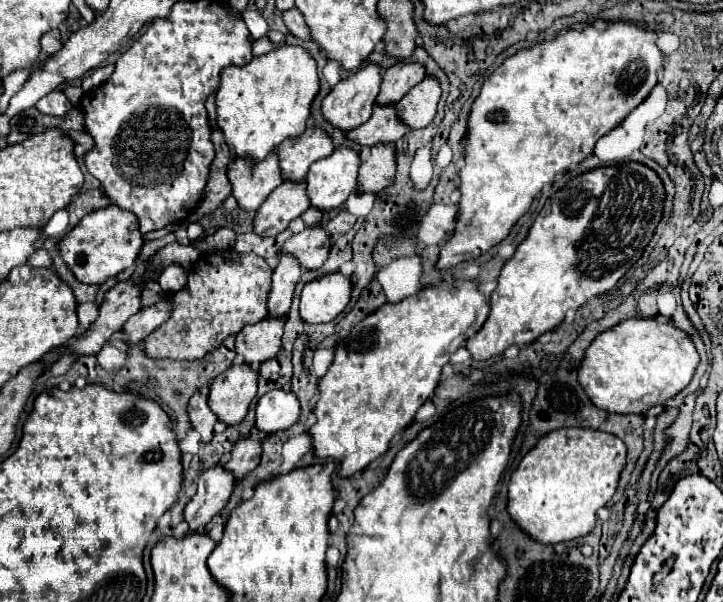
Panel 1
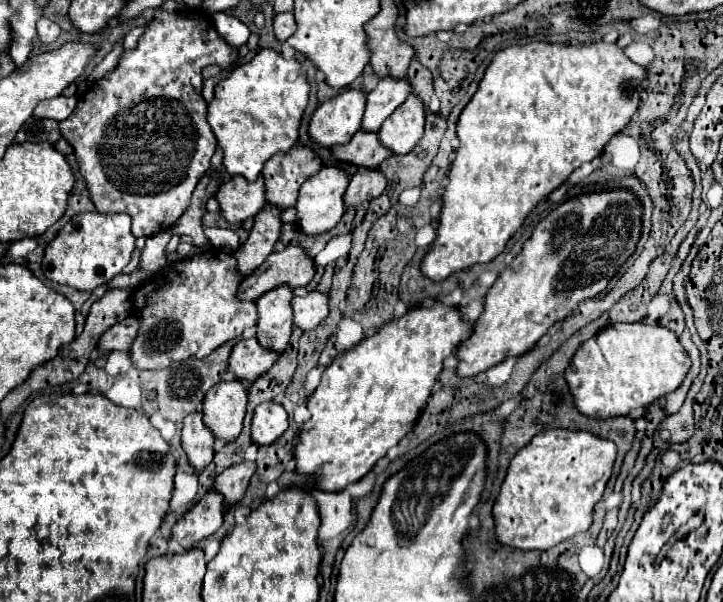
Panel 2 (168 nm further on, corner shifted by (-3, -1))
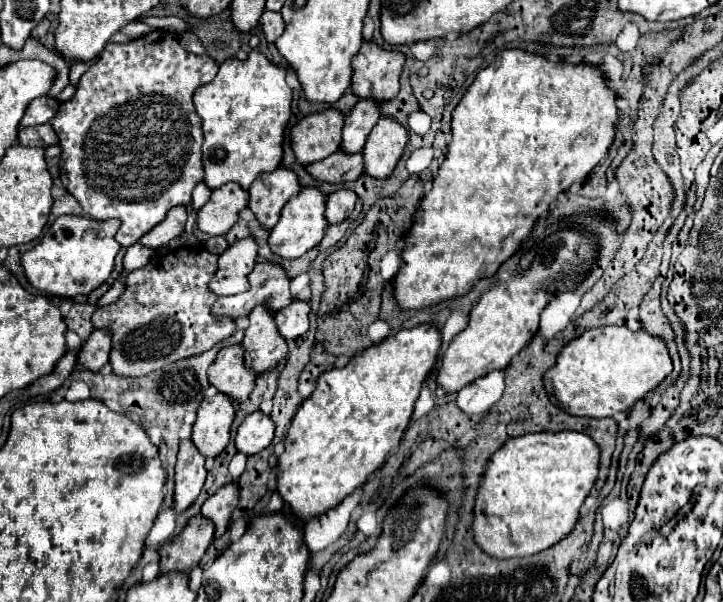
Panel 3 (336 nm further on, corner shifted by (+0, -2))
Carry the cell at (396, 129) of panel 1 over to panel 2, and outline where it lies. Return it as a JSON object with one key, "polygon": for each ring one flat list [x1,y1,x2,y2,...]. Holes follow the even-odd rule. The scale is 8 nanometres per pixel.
{"polygon":[[358,131,348,145,338,145,332,147,330,151,334,159,366,169,378,167,386,157,392,155,388,149,380,145,376,133,366,133,366,131]]}

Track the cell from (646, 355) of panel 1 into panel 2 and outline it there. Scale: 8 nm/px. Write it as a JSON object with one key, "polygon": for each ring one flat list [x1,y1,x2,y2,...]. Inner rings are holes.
{"polygon":[[616,323,584,341,564,377,574,397,576,409,592,419,608,419,628,415,638,407,648,407,656,399,680,387,690,369,690,359,684,353,676,335,660,325]]}

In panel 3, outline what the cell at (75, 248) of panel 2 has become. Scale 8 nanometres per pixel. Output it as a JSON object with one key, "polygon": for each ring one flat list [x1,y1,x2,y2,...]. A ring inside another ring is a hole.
{"polygon":[[73,214,59,216,51,224,49,232,41,238,41,242,21,256,27,280,31,282,31,286,55,296,75,298,81,294,89,294,91,290,101,286,113,272,115,256,121,250,121,244,115,240,119,226,119,220,101,222]]}

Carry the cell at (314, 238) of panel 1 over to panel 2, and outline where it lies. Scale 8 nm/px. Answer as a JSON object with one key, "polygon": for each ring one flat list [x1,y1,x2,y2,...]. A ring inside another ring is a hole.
{"polygon":[[290,245,290,247,284,247,282,251,270,253,266,257,266,261,250,277,246,277,240,283,238,295,240,295,240,301,256,301,260,295,264,295,266,291,270,291,274,287,280,287,280,285,288,285,292,289,306,287,312,277,314,277,314,263,312,263,312,259,300,247,292,247]]}

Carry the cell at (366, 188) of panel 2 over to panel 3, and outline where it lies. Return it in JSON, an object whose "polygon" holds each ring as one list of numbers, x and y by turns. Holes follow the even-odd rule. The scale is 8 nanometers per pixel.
{"polygon":[[341,188,333,194,329,194,327,210,325,210,325,218,329,220,329,224,343,222,353,212,355,202,357,202,357,194,353,190,347,190,347,188]]}

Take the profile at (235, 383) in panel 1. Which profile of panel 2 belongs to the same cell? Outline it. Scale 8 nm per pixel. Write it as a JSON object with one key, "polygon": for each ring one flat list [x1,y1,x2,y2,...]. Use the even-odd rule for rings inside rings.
{"polygon":[[222,381,204,397,204,425,216,439,234,441,242,431,248,389,242,381]]}

